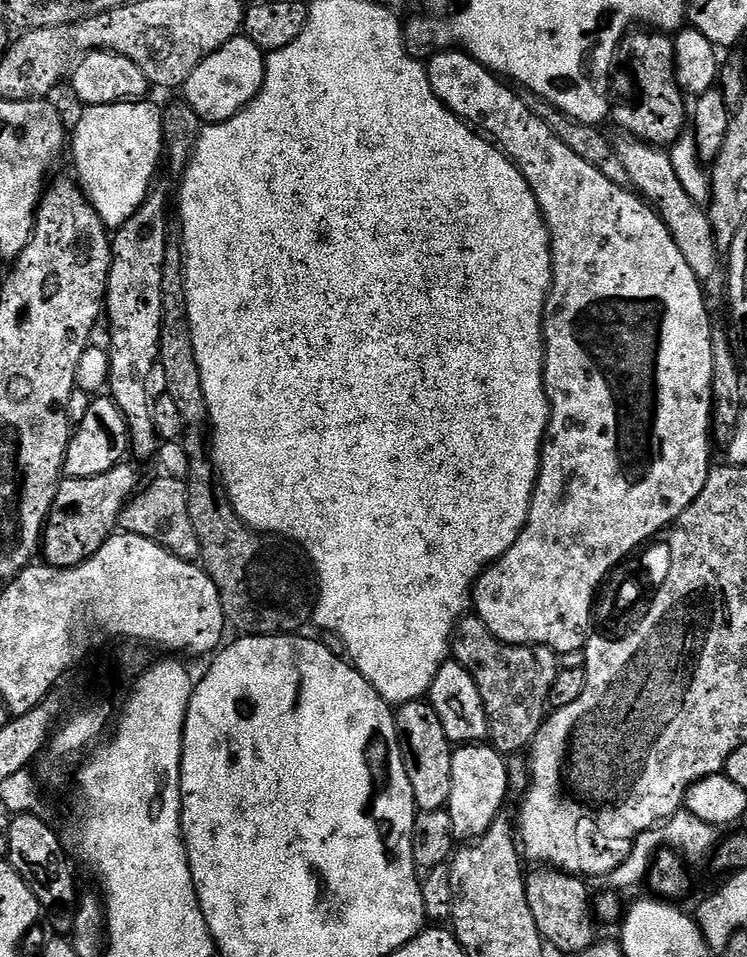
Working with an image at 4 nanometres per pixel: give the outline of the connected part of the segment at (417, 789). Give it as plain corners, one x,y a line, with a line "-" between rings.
400,706
395,709
395,713
396,733
400,739
400,748
404,751
406,774
410,778
410,787
414,789
417,809
421,813
447,809
454,770
454,746
446,738
446,730
442,730
438,714
430,706

